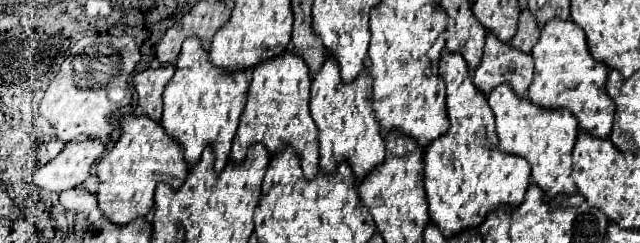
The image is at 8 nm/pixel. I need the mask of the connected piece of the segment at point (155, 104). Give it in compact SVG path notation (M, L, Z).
M171 64L167 66L151 66L145 72L139 72L133 76L133 86L139 96L141 112L161 124L161 112L163 112L163 90L173 78L175 68Z

